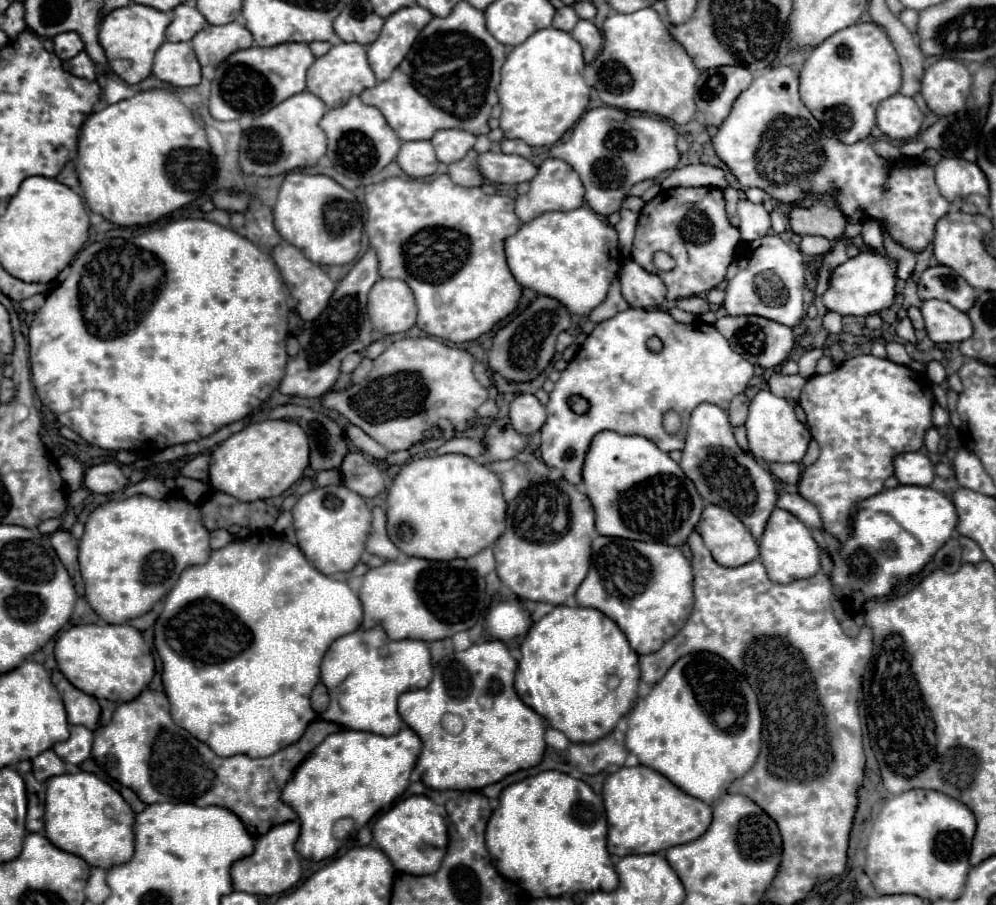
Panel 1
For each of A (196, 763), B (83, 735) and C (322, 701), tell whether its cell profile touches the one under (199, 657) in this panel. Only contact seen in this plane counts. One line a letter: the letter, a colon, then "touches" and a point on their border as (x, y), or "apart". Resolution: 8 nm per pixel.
A: touches (210, 747)
B: apart
C: touches (310, 699)

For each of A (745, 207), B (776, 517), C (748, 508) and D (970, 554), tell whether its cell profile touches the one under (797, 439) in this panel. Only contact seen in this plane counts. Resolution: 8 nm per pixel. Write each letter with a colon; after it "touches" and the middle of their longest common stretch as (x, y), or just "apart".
A: apart
B: apart
C: touches (757, 459)
D: apart

